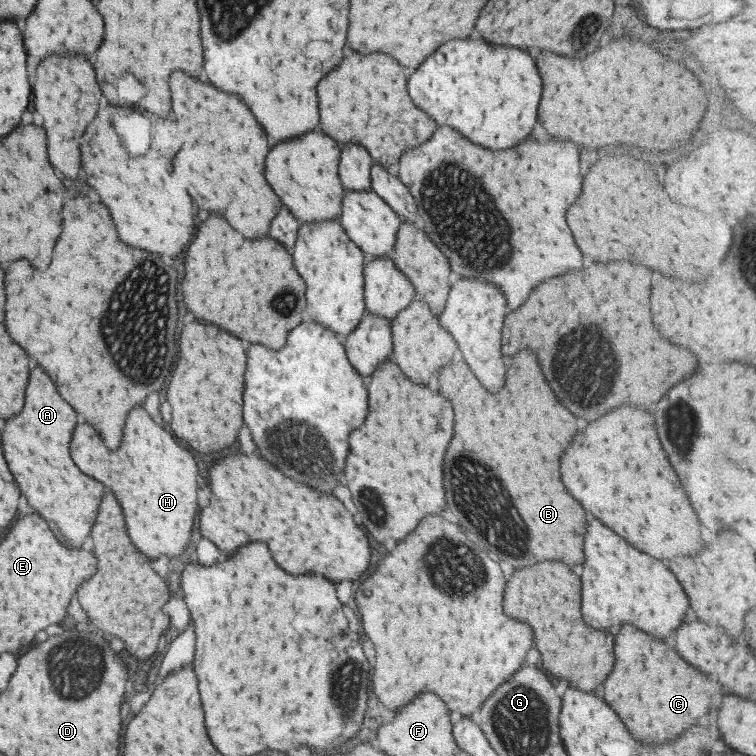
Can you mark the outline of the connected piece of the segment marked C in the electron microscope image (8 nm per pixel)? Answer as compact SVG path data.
M622 626L620 628L620 634L616 636L616 646L614 646L614 650L616 650L616 664L614 664L614 670L612 670L612 674L610 674L610 678L604 682L604 686L606 686L606 692L604 692L604 700L610 704L610 708L620 716L620 720L626 724L626 728L630 730L630 734L634 736L634 740L638 740L638 742L642 742L642 744L666 744L666 742L672 742L674 738L678 738L682 732L684 732L684 728L688 730L692 724L696 724L704 714L708 714L708 710L712 710L712 706L718 706L718 710L720 710L720 706L724 704L724 686L722 686L722 682L718 680L718 682L710 682L702 672L698 672L698 670L694 670L690 664L686 664L670 646L666 646L664 642L658 642L656 638L650 638L648 634L644 634L642 630L638 630L638 628L634 628L634 626Z

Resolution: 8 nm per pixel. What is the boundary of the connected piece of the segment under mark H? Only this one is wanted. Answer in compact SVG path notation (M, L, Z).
M134 408L128 418L126 418L126 428L124 428L124 438L120 450L112 452L104 446L102 438L98 432L94 432L88 424L78 424L74 430L74 438L70 444L70 454L74 454L74 464L88 476L96 478L104 486L108 486L116 500L120 502L126 518L126 532L132 540L132 544L144 552L150 560L158 560L160 556L170 556L176 558L185 553L186 544L192 536L192 526L194 518L198 512L198 468L192 458L192 454L184 448L178 446L176 438L172 434L166 434L162 426L154 424L152 418L146 414L144 408Z

